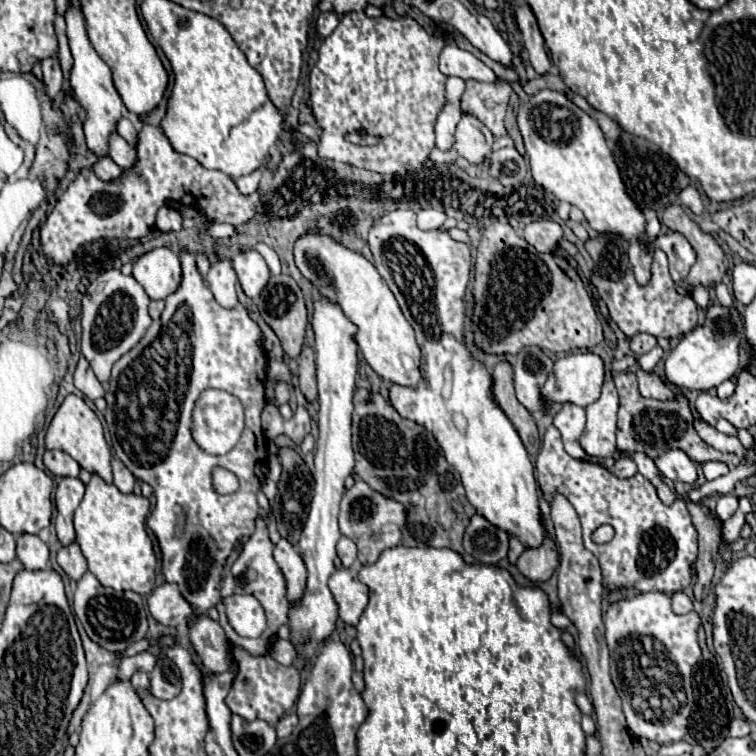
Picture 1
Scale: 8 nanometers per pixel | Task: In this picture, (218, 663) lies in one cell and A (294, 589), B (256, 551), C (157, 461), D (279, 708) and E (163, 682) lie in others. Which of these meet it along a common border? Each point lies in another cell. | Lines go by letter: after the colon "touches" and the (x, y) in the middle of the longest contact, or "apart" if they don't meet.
A: apart
B: touches (224, 633)
C: touches (198, 618)
D: touches (232, 655)
E: apart

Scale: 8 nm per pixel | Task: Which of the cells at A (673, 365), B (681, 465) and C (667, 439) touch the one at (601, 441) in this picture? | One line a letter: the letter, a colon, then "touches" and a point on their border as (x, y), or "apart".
A: apart
B: apart
C: touches (616, 412)

